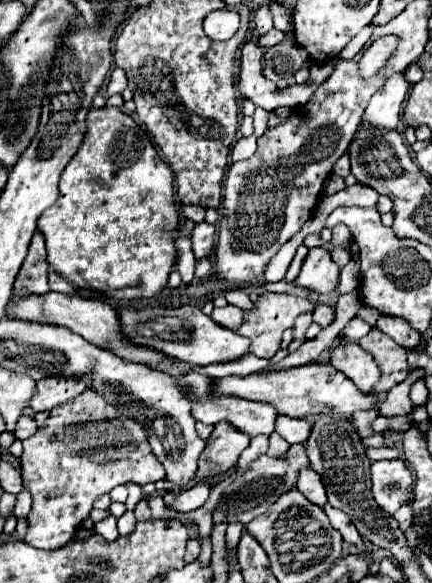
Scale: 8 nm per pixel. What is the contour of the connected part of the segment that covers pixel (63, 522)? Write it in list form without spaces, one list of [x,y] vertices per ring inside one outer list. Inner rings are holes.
[[[128,418],[123,420],[123,426],[133,436],[131,444],[134,450],[130,450],[130,456],[126,460],[106,462],[106,464],[98,464],[90,456],[74,454],[70,446],[66,446],[58,438],[48,436],[48,432],[42,432],[42,430],[38,430],[32,436],[32,440],[30,438],[24,440],[24,454],[20,456],[20,468],[22,468],[22,480],[32,494],[32,510],[28,514],[28,534],[24,536],[26,544],[42,550],[62,548],[74,538],[76,530],[80,528],[80,522],[90,514],[92,502],[98,496],[108,494],[118,484],[132,482],[132,484],[144,486],[148,482],[158,482],[164,478],[162,468],[158,468],[158,474],[154,474],[152,450],[140,448],[148,444],[142,426]]]

